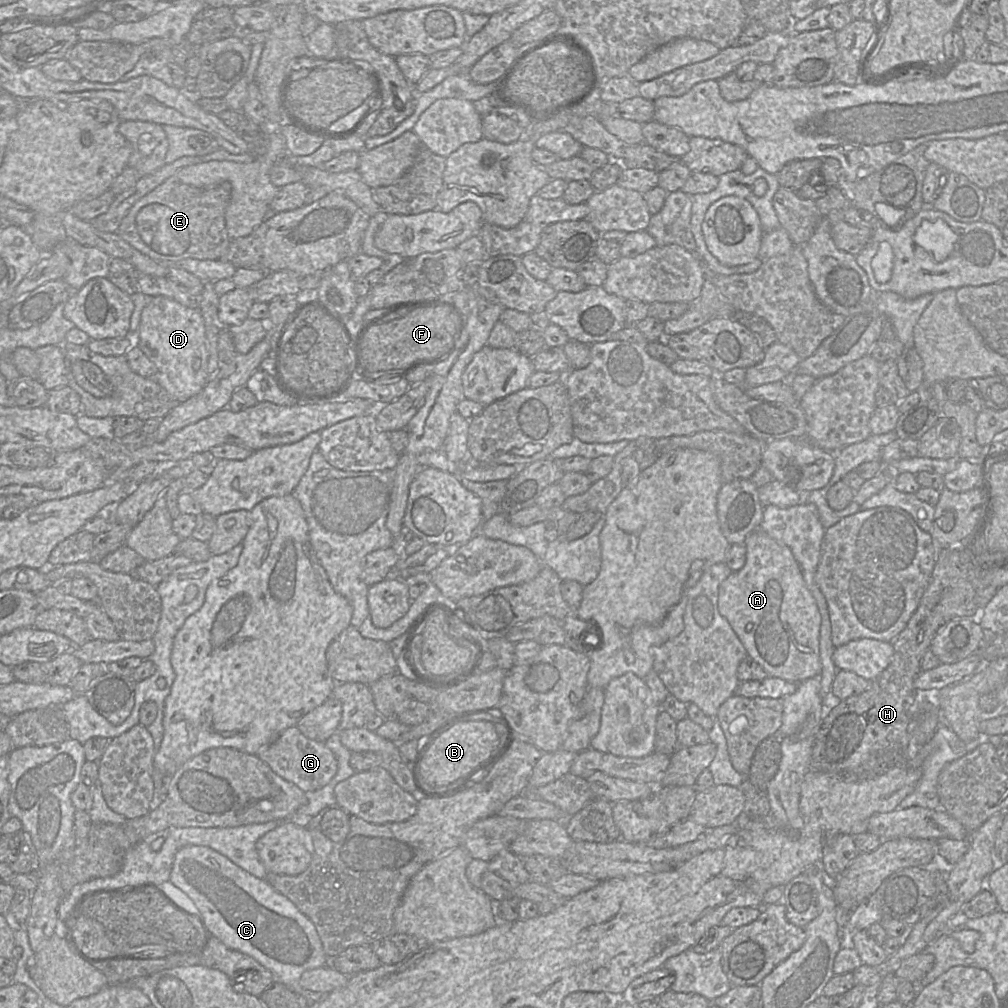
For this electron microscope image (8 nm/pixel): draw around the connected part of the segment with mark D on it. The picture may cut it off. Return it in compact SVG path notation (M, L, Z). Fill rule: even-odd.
M157 296L143 309L135 345L156 365L155 380L178 403L199 394L208 382L208 340L203 315L199 308L186 307L175 300Z

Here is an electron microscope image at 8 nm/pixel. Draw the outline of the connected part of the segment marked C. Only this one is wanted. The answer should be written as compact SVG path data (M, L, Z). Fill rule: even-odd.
M191 845L177 852L169 881L193 900L212 936L228 948L254 958L272 972L274 981L279 981L293 992L302 995L308 1001L308 1005L320 1001L328 994L306 990L299 983L303 972L326 965L326 953L314 924L265 880L251 875L209 847Z

